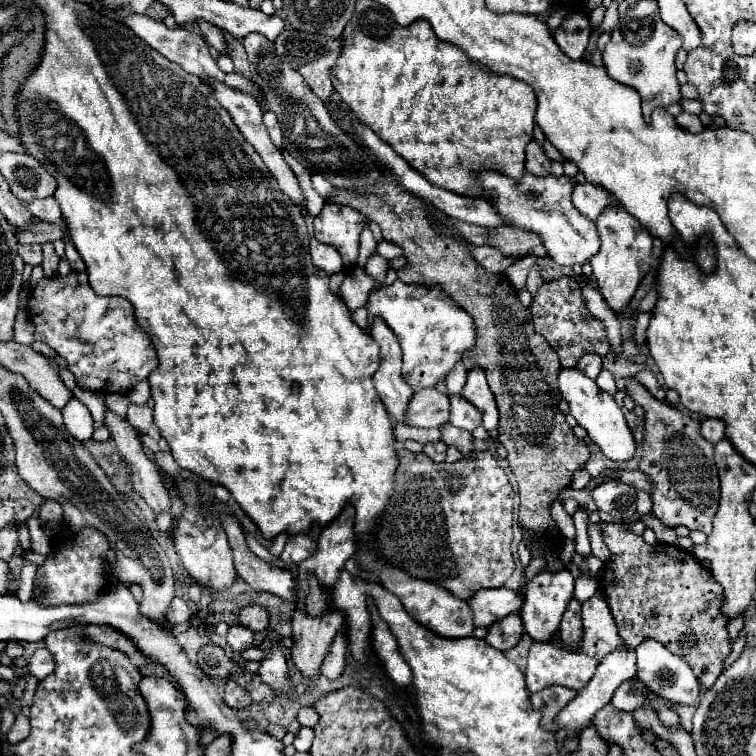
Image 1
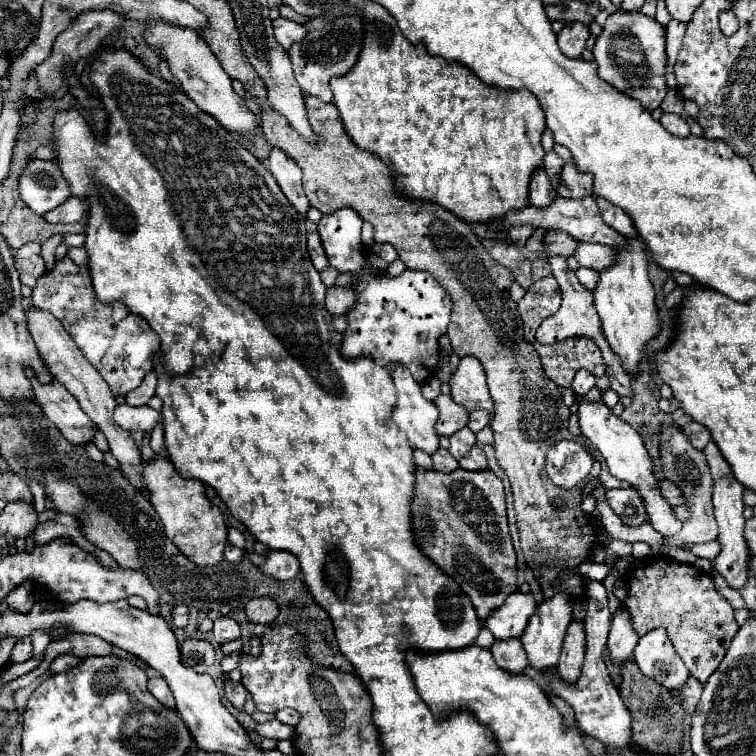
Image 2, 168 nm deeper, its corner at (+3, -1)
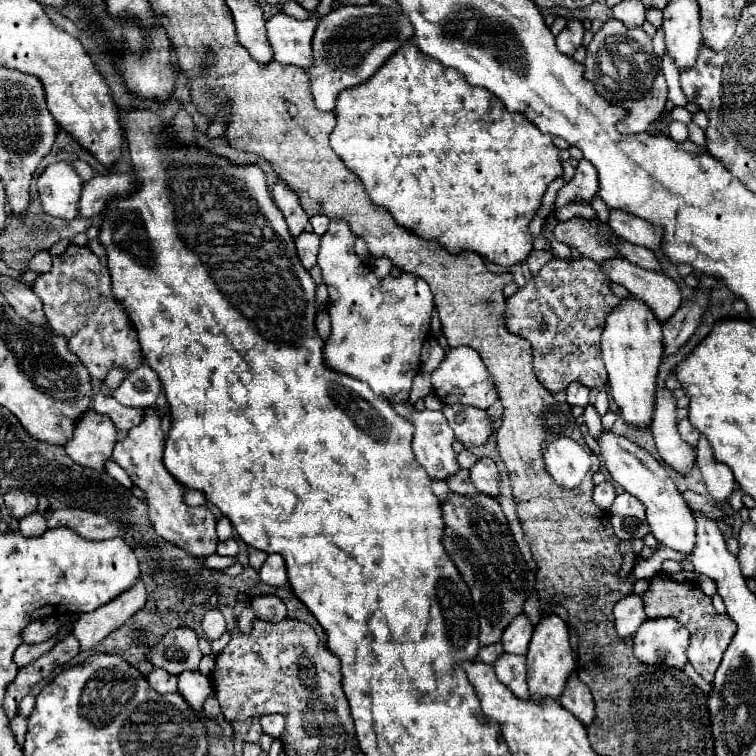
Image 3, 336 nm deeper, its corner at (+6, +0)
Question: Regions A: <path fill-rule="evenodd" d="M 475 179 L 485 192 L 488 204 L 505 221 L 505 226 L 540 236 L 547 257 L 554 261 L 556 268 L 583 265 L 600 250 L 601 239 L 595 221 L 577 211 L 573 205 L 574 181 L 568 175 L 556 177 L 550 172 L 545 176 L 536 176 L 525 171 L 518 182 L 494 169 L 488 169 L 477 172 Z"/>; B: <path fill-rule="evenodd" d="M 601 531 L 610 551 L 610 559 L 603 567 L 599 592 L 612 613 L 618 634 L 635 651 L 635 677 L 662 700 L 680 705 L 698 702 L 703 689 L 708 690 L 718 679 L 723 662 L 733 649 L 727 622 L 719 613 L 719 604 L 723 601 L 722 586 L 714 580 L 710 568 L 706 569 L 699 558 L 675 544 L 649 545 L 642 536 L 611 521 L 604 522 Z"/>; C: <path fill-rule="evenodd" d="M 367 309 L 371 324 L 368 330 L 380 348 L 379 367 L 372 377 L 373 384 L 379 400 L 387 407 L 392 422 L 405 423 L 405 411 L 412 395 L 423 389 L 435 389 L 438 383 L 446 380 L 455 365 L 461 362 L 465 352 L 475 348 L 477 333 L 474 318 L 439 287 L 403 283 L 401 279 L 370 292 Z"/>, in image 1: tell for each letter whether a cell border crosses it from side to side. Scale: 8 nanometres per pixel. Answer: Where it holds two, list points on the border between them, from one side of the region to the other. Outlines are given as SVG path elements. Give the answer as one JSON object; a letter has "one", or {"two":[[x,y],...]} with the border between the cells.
{"A":"one","B":{"two":[[632,649],[642,640],[648,637],[654,638],[679,656],[691,668],[702,689]]},"C":{"two":[[370,323],[376,315],[379,315],[397,339],[402,351],[400,374],[414,392]]}}

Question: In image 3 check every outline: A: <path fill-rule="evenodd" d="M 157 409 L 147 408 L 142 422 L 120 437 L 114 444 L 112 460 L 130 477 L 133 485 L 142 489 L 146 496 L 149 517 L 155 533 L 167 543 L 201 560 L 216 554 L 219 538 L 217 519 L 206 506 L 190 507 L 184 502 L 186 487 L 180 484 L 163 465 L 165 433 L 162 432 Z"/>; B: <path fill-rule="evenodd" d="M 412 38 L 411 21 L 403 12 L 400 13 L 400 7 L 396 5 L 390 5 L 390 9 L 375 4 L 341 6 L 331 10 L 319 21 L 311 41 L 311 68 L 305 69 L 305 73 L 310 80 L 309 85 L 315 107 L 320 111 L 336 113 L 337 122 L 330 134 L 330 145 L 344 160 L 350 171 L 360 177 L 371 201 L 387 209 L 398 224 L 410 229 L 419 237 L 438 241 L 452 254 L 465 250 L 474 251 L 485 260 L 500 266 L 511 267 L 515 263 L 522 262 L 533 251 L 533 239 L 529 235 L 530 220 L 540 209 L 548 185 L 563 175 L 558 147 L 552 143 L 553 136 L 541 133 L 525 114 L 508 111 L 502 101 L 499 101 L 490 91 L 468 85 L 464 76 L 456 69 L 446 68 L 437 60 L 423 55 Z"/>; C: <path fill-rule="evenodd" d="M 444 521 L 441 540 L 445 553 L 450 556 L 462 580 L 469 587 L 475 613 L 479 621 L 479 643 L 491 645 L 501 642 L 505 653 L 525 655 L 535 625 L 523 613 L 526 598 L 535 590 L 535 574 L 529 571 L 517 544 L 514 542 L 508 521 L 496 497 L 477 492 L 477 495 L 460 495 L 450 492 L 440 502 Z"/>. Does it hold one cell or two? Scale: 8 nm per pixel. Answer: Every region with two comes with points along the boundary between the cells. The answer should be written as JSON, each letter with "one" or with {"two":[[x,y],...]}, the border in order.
{"A":"one","B":{"two":[[411,40],[406,41],[367,79],[352,87],[345,88],[336,97],[333,111]]},"C":{"two":[[522,612],[503,630],[500,636],[501,641]]}}

